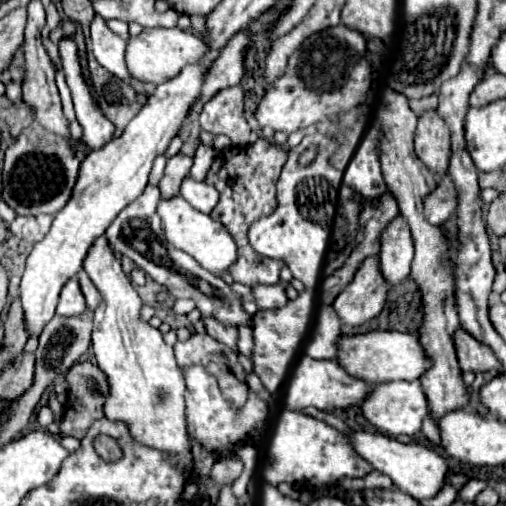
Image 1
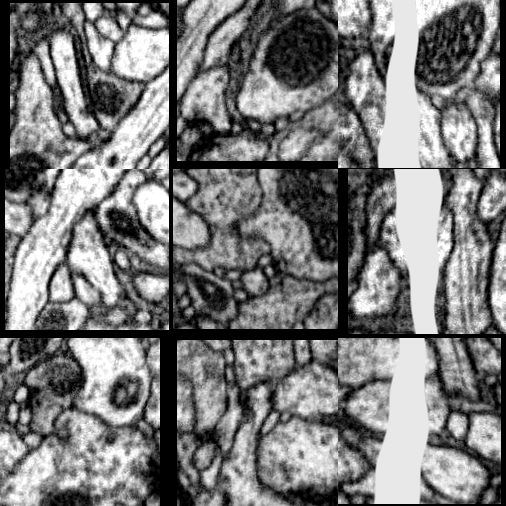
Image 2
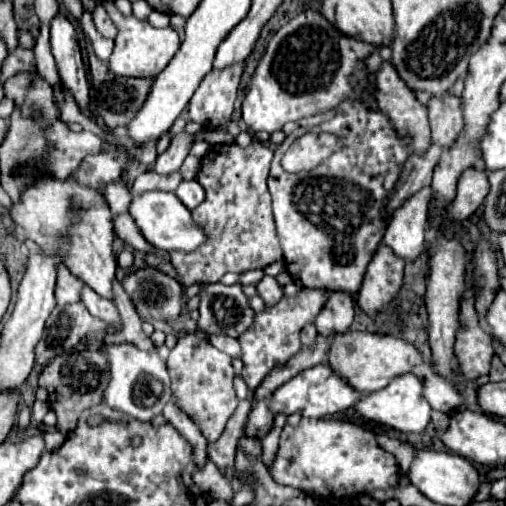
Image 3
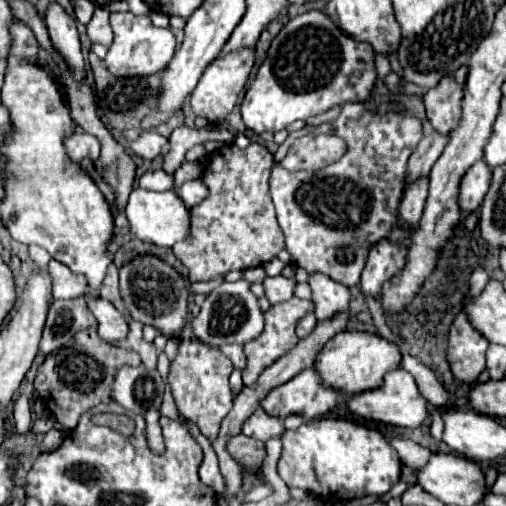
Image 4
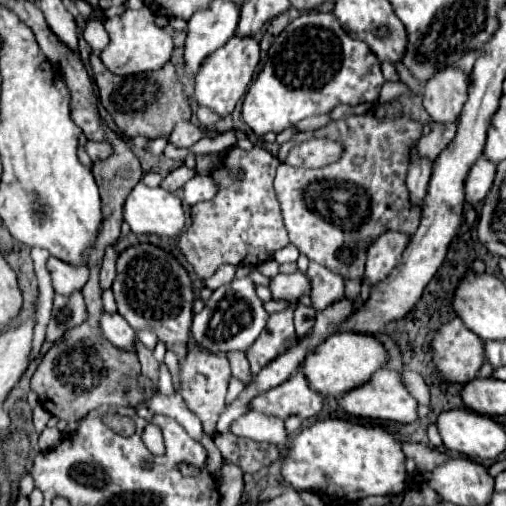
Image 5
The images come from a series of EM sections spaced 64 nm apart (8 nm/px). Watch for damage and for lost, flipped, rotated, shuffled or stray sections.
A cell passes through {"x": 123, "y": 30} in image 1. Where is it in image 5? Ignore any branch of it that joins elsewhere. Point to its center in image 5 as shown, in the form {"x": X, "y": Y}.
{"x": 96, "y": 35}

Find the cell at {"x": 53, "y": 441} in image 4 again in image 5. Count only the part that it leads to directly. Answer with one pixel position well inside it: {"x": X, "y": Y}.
{"x": 51, "y": 438}

